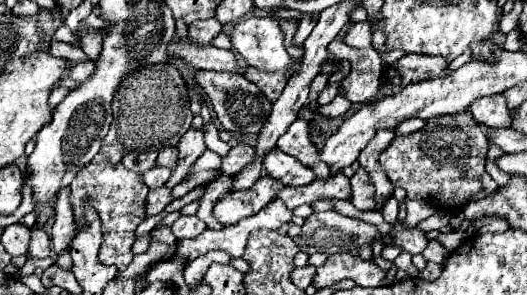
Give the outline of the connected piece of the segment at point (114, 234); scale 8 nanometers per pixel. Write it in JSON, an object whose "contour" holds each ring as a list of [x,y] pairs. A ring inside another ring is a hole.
{"contour":[[[154,65],[130,73],[122,79],[118,93],[114,95],[112,101],[112,113],[114,113],[114,121],[110,125],[110,131],[102,139],[100,151],[96,153],[92,163],[88,163],[86,167],[82,167],[82,171],[78,171],[74,183],[70,185],[72,189],[70,201],[72,201],[74,217],[80,221],[84,213],[84,199],[90,197],[102,221],[102,245],[100,245],[98,259],[104,265],[116,265],[118,273],[122,273],[134,259],[132,253],[134,231],[138,223],[146,217],[144,209],[146,209],[148,187],[154,191],[162,187],[170,177],[170,169],[158,167],[152,169],[152,173],[142,173],[144,177],[142,181],[140,175],[136,175],[134,171],[122,165],[122,157],[128,151],[136,151],[136,153],[158,151],[158,147],[162,145],[176,145],[178,139],[192,125],[192,111],[190,111],[188,89],[178,69],[174,65]],[[138,91],[142,93],[142,109],[138,109]]]}

